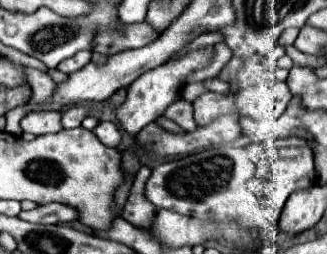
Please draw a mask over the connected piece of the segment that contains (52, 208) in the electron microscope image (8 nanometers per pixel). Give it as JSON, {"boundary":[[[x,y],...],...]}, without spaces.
{"boundary":[[[47,203],[37,205],[33,211],[21,211],[19,217],[29,223],[41,223],[41,225],[59,225],[59,223],[71,223],[77,219],[77,211],[73,207],[65,207],[61,203]]]}

